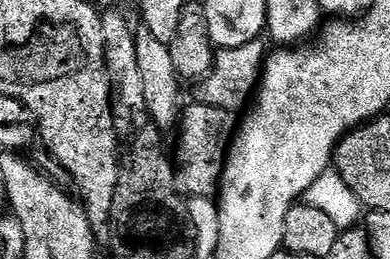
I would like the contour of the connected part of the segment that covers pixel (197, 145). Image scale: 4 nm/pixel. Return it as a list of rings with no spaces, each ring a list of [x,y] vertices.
[[[195,103],[183,110],[179,118],[178,134],[180,138],[176,141],[176,153],[174,152],[174,168],[176,170],[176,188],[180,190],[185,198],[209,197],[215,198],[220,188],[220,178],[224,176],[224,163],[226,150],[234,140],[234,134],[238,129],[238,121],[233,114],[222,107],[208,106]]]

